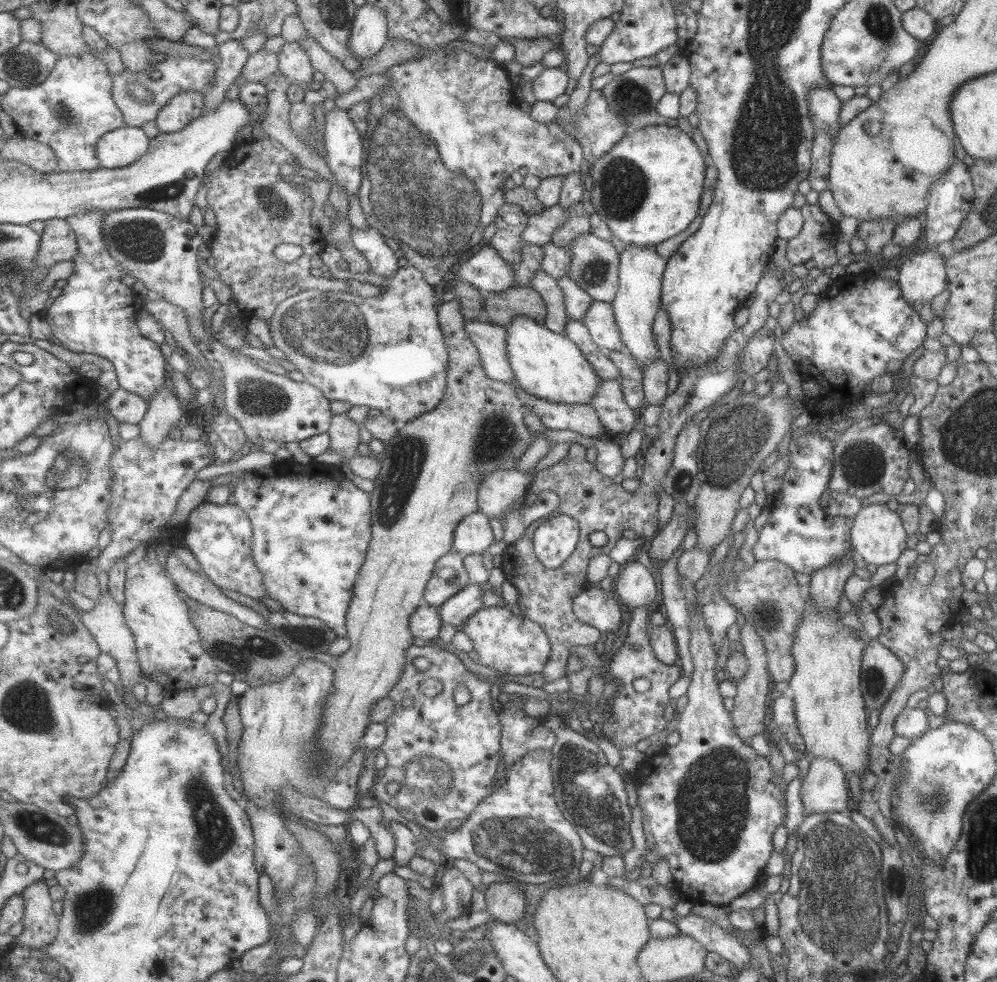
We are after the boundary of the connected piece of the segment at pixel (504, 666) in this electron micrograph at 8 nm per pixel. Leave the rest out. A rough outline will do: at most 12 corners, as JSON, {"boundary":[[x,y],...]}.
{"boundary":[[504,604],[461,630],[500,675],[543,673],[545,629]]}

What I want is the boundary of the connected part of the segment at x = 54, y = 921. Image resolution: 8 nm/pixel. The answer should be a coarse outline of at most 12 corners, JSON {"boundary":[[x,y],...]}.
{"boundary":[[45,880],[21,892],[23,932],[14,944],[45,948],[60,934],[61,915]]}

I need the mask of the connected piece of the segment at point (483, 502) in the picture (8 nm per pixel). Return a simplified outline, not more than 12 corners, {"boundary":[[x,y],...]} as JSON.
{"boundary":[[535,470],[487,473],[480,511],[501,519],[529,492]]}

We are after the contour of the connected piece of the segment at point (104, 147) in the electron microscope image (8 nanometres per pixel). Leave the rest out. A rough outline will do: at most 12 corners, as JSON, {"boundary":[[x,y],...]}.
{"boundary":[[140,127],[104,134],[97,152],[105,168],[136,163],[152,147]]}

